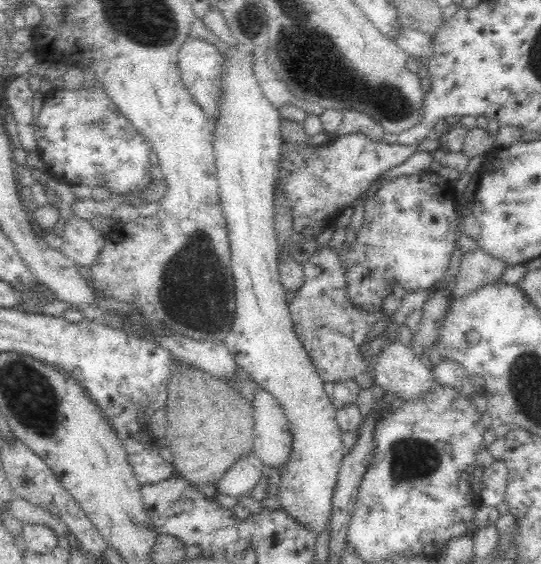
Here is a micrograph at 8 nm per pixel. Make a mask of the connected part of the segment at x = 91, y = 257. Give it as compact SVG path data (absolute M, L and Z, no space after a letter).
M71 217L61 237L60 251L76 266L92 267L106 243L106 236L83 219Z

